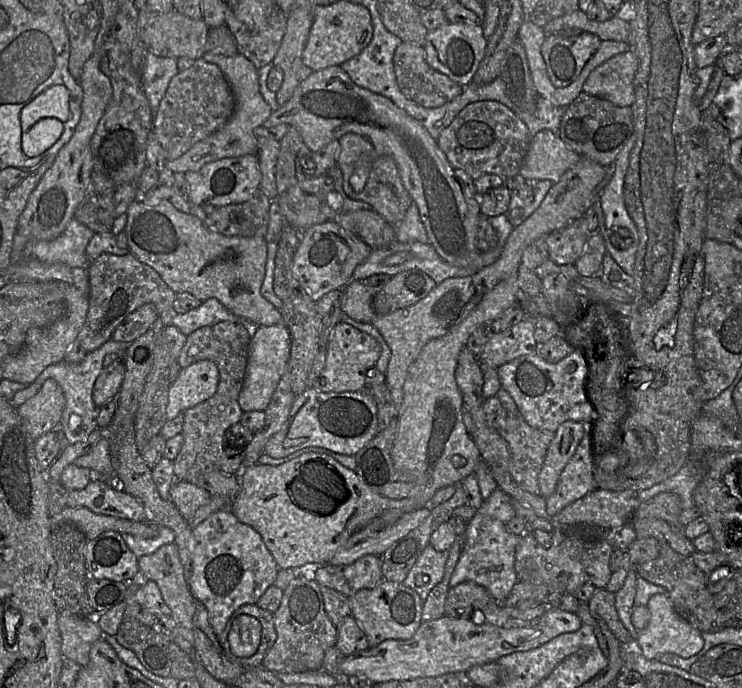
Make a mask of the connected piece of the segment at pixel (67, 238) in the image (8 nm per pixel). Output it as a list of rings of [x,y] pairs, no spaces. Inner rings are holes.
[[[72,218],[64,232],[56,239],[29,242],[25,255],[47,264],[60,263],[71,268],[88,269],[90,261],[86,249],[94,234],[90,228]]]

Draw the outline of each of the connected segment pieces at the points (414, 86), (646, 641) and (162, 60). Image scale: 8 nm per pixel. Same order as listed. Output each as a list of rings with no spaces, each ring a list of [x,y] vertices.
[[[402,41],[395,50],[393,62],[401,92],[407,99],[421,106],[428,108],[439,107],[459,96],[463,91],[460,84],[429,66],[425,59],[425,49],[418,44]]]
[[[666,592],[653,595],[647,604],[650,612],[648,625],[641,631],[636,632],[633,646],[637,652],[645,658],[658,659],[666,653],[673,653],[682,658],[689,658],[697,654],[704,646],[702,633],[683,619],[675,610],[673,603]]]
[[[148,52],[141,72],[143,88],[153,111],[158,111],[172,78],[179,72],[178,59]]]

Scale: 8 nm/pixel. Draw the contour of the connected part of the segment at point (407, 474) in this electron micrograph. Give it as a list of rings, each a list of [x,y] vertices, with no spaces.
[[[510,276],[508,279],[499,282],[492,290],[486,293],[483,298],[479,301],[479,303],[458,323],[456,323],[445,335],[434,338],[430,340],[421,350],[417,358],[409,367],[407,377],[403,386],[403,400],[401,406],[399,408],[399,419],[398,419],[398,428],[395,440],[393,442],[393,447],[391,451],[392,462],[394,468],[397,473],[397,480],[401,482],[409,483],[412,486],[412,496],[417,497],[418,500],[430,500],[436,491],[442,487],[460,484],[462,480],[474,473],[474,468],[480,462],[481,454],[480,451],[472,438],[470,432],[466,429],[463,418],[462,418],[462,406],[463,399],[459,387],[455,378],[455,370],[457,366],[458,355],[463,347],[467,345],[467,340],[469,336],[473,333],[473,331],[483,325],[490,325],[496,320],[499,316],[501,316],[507,309],[509,309],[512,305],[519,302],[520,300],[520,290],[517,285],[517,276]]]

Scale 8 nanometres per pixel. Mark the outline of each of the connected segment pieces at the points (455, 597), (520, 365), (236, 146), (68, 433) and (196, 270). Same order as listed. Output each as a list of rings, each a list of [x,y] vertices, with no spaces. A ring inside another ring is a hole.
[[[465,581],[449,588],[445,601],[444,616],[455,618],[458,609],[472,606],[475,601],[497,602],[487,589],[471,581]]]
[[[570,341],[568,344],[573,351],[557,363],[550,363],[538,353],[531,353],[497,368],[502,388],[510,394],[524,420],[535,429],[555,432],[567,420],[585,425],[593,422],[594,409],[585,392],[589,364],[581,350]]]
[[[206,51],[201,59],[213,63],[221,69],[235,96],[236,107],[233,115],[222,128],[197,142],[178,159],[167,160],[166,168],[174,173],[199,171],[206,164],[222,158],[256,154],[258,137],[255,135],[255,129],[263,125],[272,113],[260,92],[258,69],[245,56],[236,53],[231,57],[226,57]]]
[[[111,339],[97,350],[87,353],[82,362],[71,364],[63,360],[45,368],[35,380],[35,385],[40,385],[41,387],[47,379],[53,379],[62,388],[66,404],[60,421],[60,430],[70,445],[82,442],[98,428],[97,419],[100,408],[95,405],[92,398],[95,381],[104,369],[104,357],[108,354],[124,357],[128,346],[128,343],[116,342]]]
[[[137,199],[127,211],[128,250],[152,267],[175,292],[187,292],[200,301],[219,300],[230,312],[261,325],[283,321],[282,312],[261,294],[267,261],[264,236],[225,236],[173,206],[170,200],[148,205]]]

